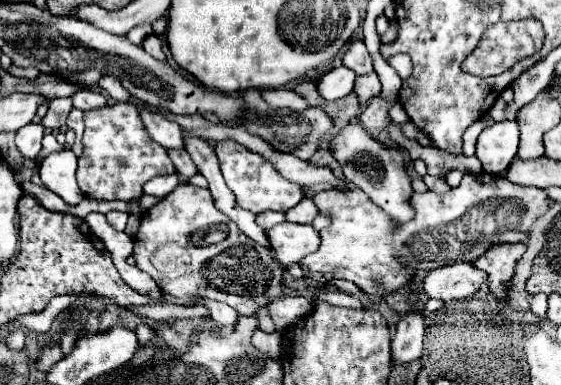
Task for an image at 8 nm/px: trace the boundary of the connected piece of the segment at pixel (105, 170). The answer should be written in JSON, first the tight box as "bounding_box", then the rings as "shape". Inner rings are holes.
{"bounding_box":[77,103,165,199],"shape":[[[117,103],[113,107],[97,107],[91,111],[85,111],[85,133],[83,133],[83,157],[79,159],[77,169],[77,183],[81,191],[91,199],[137,199],[143,195],[143,183],[165,175],[165,149],[159,143],[153,143],[149,135],[145,135],[145,129],[141,127],[141,119],[137,119],[137,107],[131,103]]]}

